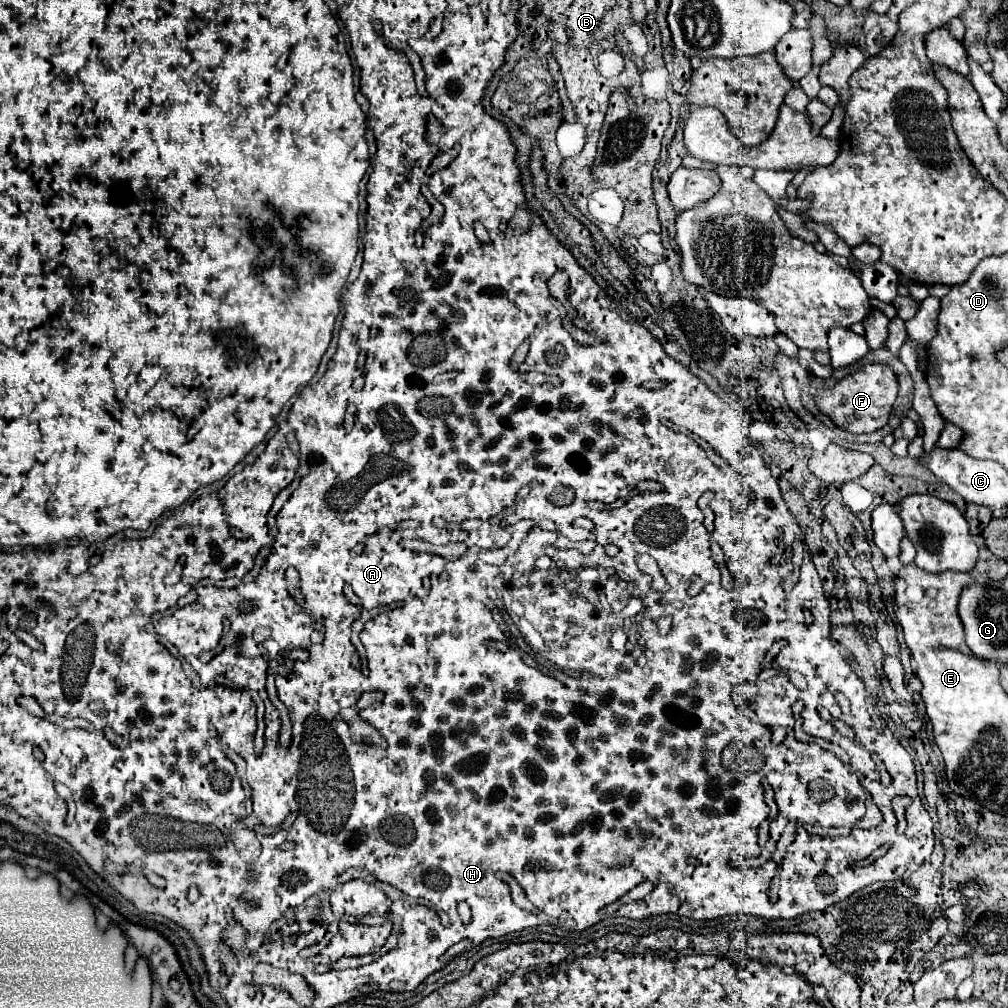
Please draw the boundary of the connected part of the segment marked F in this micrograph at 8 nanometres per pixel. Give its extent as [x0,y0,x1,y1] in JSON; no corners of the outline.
[816,365,898,435]

